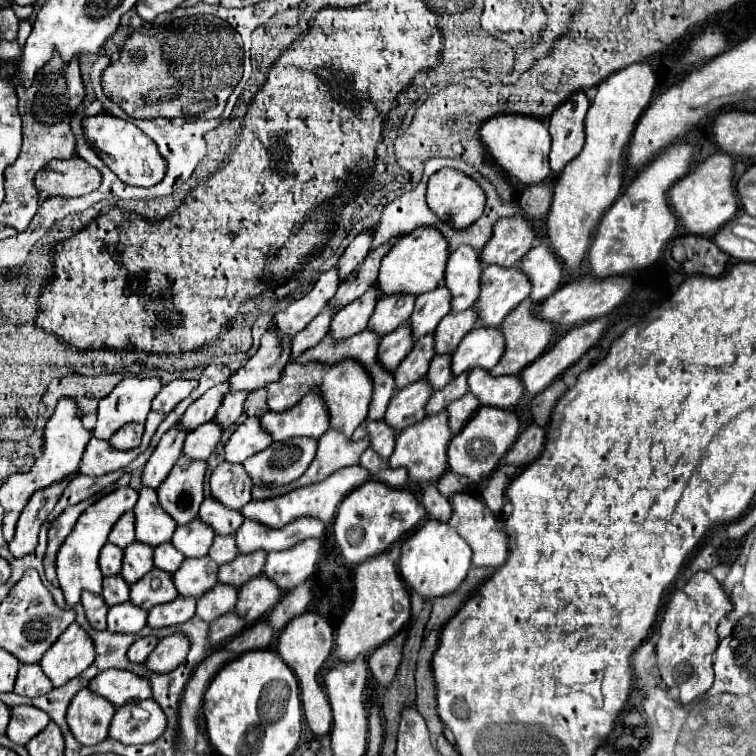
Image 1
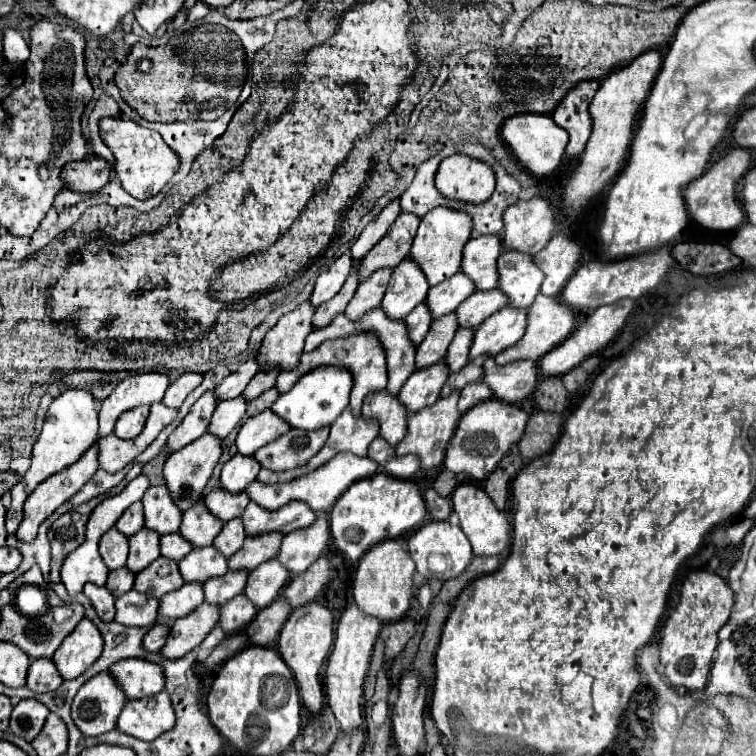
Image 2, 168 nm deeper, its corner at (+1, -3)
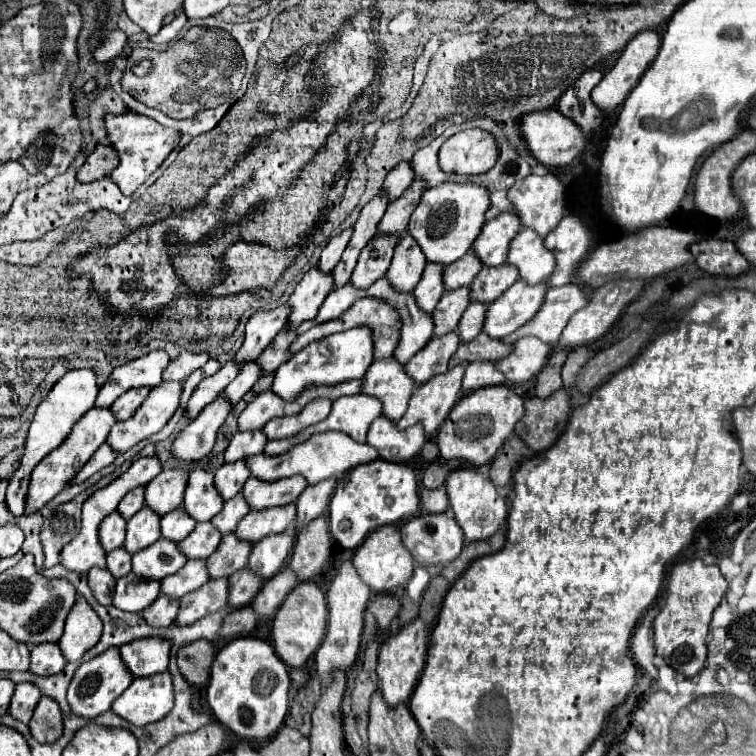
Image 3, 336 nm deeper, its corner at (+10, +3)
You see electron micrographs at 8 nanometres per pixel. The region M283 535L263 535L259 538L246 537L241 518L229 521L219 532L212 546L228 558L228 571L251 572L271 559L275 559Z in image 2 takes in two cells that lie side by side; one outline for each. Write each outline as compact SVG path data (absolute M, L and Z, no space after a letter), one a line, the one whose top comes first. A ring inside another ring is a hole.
M241 518L229 521L219 532L219 535L213 541L212 546L225 558L231 558L235 552L240 551L243 543L245 543L245 529Z
M263 535L259 538L245 538L240 551L228 559L228 571L251 572L271 559L275 559L281 546L283 535Z

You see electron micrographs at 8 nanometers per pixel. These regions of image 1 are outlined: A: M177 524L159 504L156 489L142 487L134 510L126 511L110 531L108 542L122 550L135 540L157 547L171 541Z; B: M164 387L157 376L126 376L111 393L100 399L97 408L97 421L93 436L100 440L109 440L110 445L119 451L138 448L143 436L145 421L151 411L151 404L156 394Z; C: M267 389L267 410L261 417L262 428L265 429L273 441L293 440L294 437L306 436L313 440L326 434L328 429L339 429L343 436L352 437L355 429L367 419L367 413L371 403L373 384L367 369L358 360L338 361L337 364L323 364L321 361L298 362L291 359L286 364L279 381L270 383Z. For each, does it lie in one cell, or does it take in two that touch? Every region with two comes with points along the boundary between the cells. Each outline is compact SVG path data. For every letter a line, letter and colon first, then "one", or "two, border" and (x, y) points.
A: two, border (133, 510), (134, 525), (135, 539)
B: two, border (144, 424), (123, 424), (108, 439)
C: two, border (267, 410), (284, 410), (295, 404), (308, 392), (316, 391), (325, 402), (331, 428)

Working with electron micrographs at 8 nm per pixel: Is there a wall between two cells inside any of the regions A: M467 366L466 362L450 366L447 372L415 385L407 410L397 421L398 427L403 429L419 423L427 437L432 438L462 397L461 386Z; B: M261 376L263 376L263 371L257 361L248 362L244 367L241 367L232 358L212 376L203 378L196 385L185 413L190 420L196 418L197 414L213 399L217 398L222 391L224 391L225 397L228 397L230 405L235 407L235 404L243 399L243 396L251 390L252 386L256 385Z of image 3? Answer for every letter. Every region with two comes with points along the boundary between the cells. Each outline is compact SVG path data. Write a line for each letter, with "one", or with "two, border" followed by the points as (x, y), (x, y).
A: one
B: two, border (242, 367), (225, 386), (224, 390)

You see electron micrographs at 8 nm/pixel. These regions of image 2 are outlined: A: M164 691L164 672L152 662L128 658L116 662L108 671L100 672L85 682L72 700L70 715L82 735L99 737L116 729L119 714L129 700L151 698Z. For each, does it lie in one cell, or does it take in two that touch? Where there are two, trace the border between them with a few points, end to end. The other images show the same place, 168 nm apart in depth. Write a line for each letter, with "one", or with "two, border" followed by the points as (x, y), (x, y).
A: two, border (108, 670), (108, 673), (120, 688), (127, 701)

